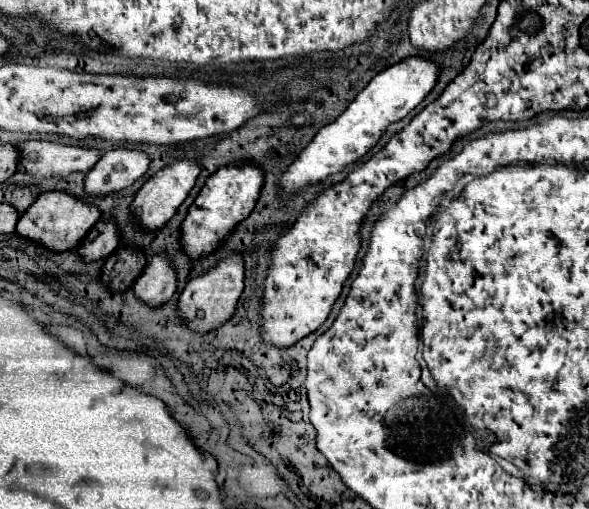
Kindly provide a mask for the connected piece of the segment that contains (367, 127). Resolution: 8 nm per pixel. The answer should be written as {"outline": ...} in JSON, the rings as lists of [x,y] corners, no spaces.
{"outline":[[[409,56],[379,72],[335,122],[323,126],[317,132],[313,142],[301,152],[301,156],[295,158],[295,162],[291,164],[287,174],[283,174],[279,184],[285,188],[287,194],[293,194],[301,186],[319,182],[365,156],[391,122],[405,118],[433,90],[439,74],[441,66],[425,56]]]}

